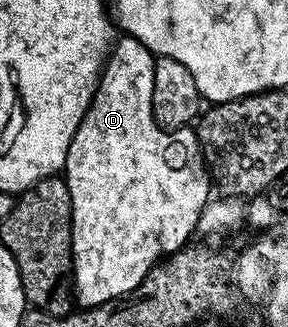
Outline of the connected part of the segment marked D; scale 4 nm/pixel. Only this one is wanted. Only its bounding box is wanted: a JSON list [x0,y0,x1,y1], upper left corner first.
[63,37,211,309]

